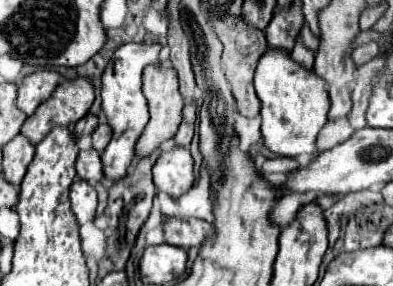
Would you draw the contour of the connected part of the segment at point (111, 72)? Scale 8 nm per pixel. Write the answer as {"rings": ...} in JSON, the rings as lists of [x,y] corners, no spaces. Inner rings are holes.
{"rings":[[[125,43],[119,49],[115,49],[111,61],[107,63],[103,75],[101,75],[101,111],[107,117],[109,127],[113,129],[113,137],[109,145],[105,147],[101,161],[103,161],[103,173],[109,179],[121,179],[127,173],[127,167],[131,165],[135,157],[135,141],[139,139],[141,131],[147,125],[149,113],[147,113],[147,101],[141,93],[141,71],[147,65],[161,65],[159,59],[161,45],[159,43]]]}

